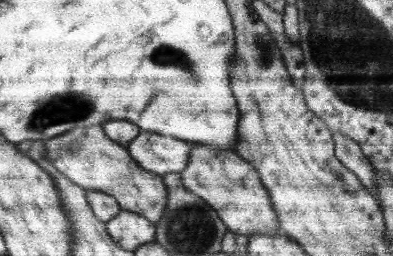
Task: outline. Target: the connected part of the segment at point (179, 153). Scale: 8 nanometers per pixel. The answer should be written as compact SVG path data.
M141 131L126 148L143 169L164 175L180 173L187 166L193 142Z

